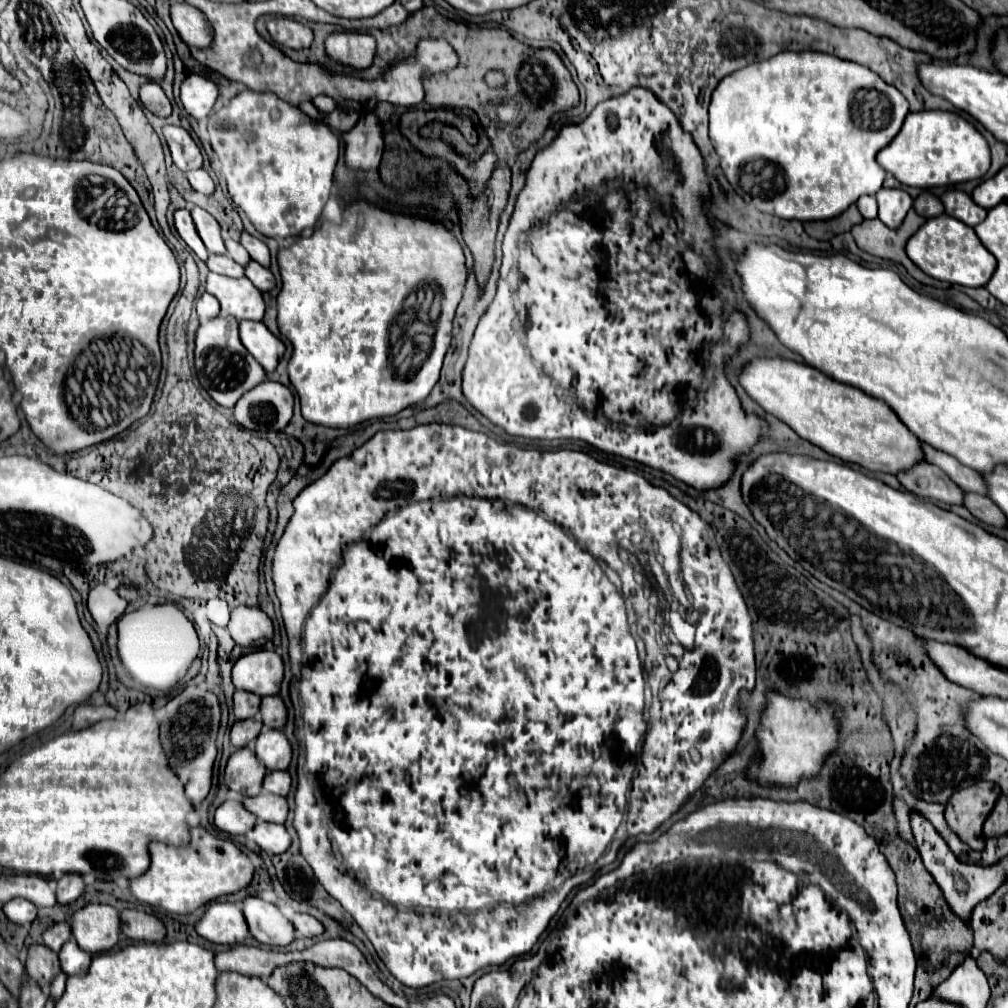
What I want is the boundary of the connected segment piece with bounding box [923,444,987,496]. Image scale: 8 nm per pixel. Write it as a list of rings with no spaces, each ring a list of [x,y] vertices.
[[[923,444],[923,454],[925,454],[927,462],[939,466],[965,492],[971,490],[971,492],[987,496],[987,482],[985,482],[985,478],[979,472],[975,472],[975,470],[959,464],[953,456],[949,456],[945,452],[939,452],[939,450],[931,448],[929,444]]]

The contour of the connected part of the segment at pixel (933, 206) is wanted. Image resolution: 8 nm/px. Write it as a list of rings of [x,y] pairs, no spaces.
[[[921,192],[915,202],[913,202],[913,208],[919,216],[923,218],[933,218],[933,216],[939,216],[943,214],[943,204],[937,196],[933,196],[931,192]]]

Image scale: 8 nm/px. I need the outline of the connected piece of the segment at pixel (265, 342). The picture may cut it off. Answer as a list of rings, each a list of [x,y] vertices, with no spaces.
[[[243,320],[239,322],[241,342],[253,354],[253,358],[271,374],[285,354],[285,344],[273,336],[263,322]]]

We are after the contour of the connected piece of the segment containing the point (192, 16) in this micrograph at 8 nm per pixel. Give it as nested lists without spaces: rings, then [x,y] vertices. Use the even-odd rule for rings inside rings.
[[[175,2],[171,4],[171,20],[185,44],[199,46],[199,48],[211,44],[213,30],[201,10],[195,10],[185,2]]]

